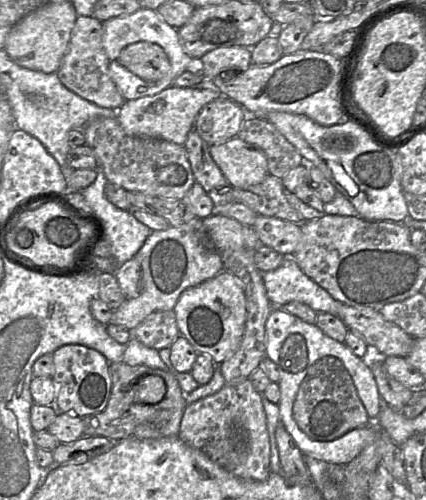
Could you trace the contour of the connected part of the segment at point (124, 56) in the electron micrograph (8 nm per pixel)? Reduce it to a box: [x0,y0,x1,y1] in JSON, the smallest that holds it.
[116,41,170,81]

